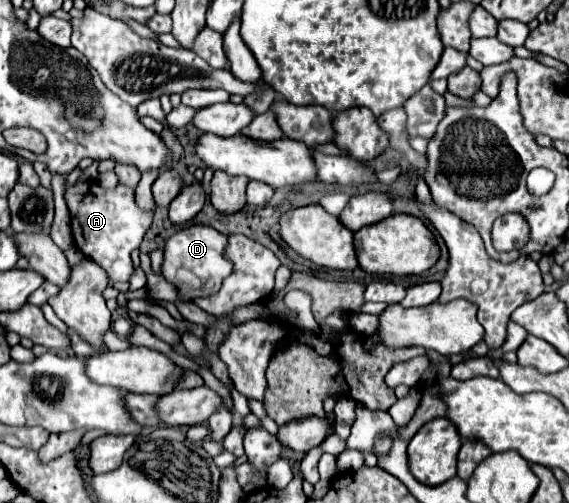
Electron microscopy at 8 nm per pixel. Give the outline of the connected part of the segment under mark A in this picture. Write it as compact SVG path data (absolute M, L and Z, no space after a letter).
M77 180L72 186L65 181L64 199L70 209L70 229L76 247L98 265L102 265L112 281L128 282L134 267L130 251L140 247L144 233L152 223L152 211L136 205L134 189L118 183L114 189L102 189L96 180Z

